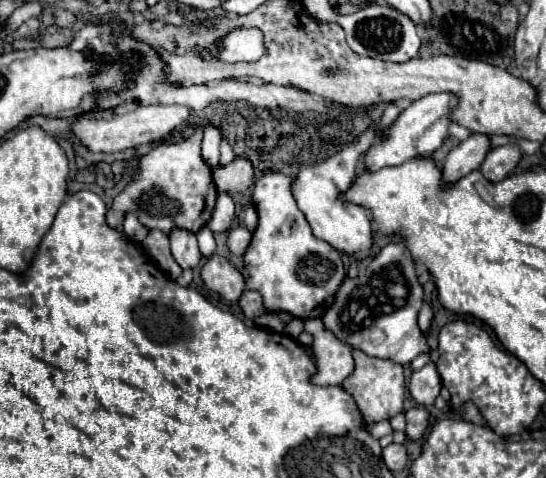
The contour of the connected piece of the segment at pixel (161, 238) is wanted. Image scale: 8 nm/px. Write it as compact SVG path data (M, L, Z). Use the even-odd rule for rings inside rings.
M150 231L148 237L144 239L144 249L150 255L150 259L156 261L172 279L176 279L182 273L180 265L172 259L170 243L168 243L168 235L166 233L162 233L162 231Z

